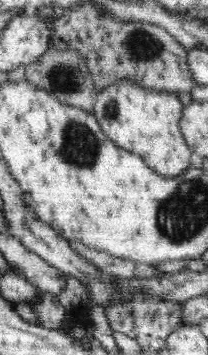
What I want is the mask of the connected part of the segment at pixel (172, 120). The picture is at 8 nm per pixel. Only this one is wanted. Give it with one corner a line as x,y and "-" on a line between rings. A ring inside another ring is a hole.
120,80
103,89
96,98
92,113
117,147
139,155
155,173
165,178
182,175
187,167
191,167
190,147
179,128
184,106
177,94
152,91
131,80

